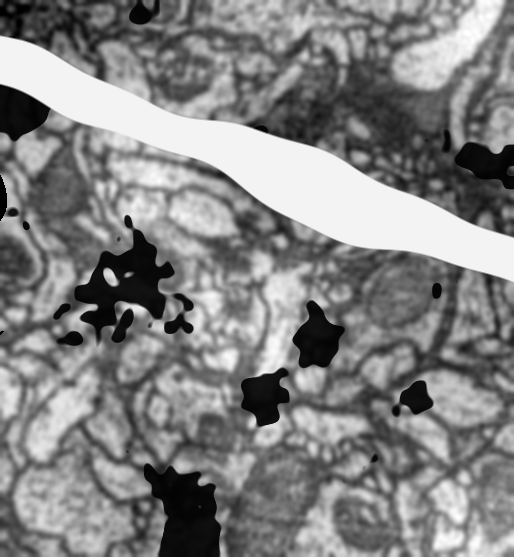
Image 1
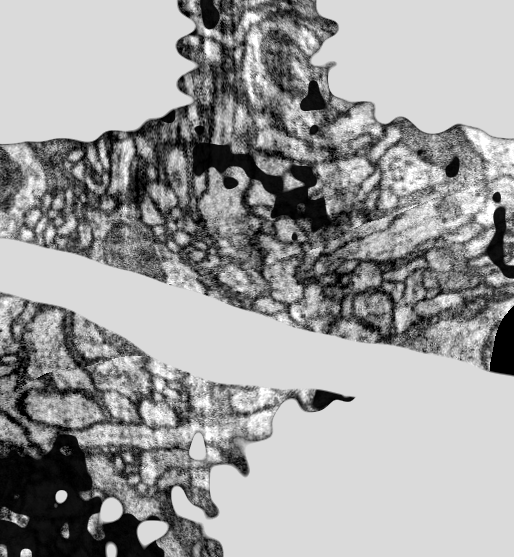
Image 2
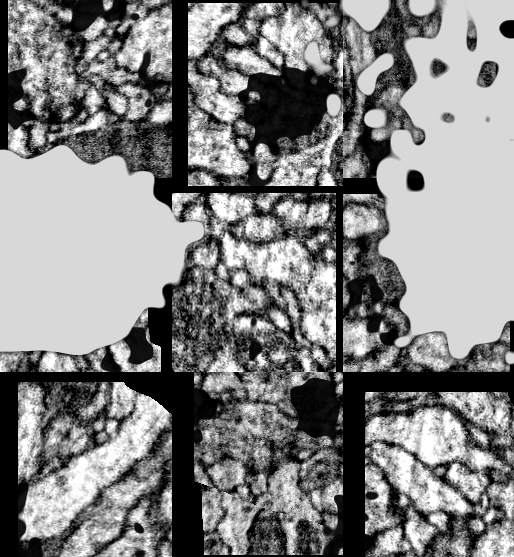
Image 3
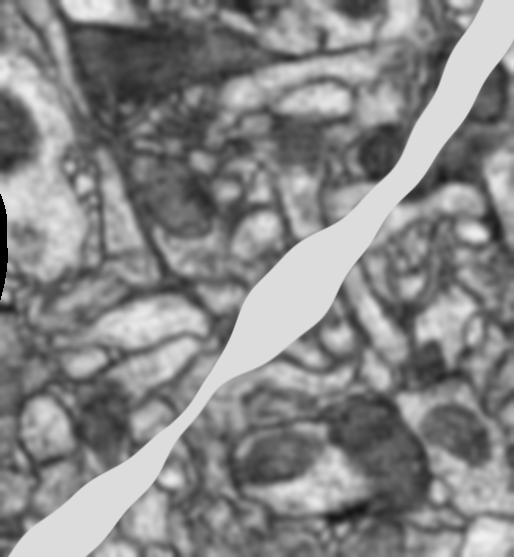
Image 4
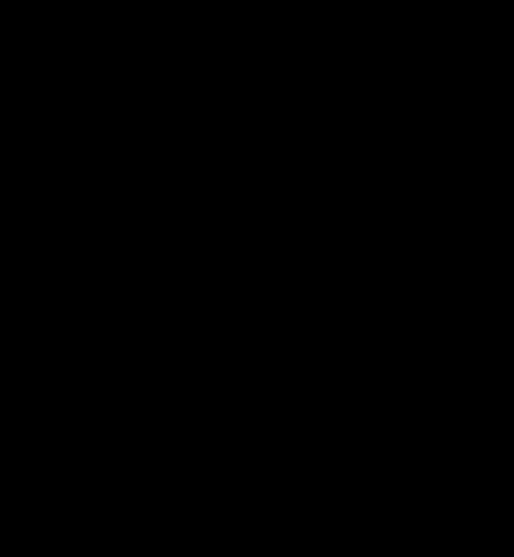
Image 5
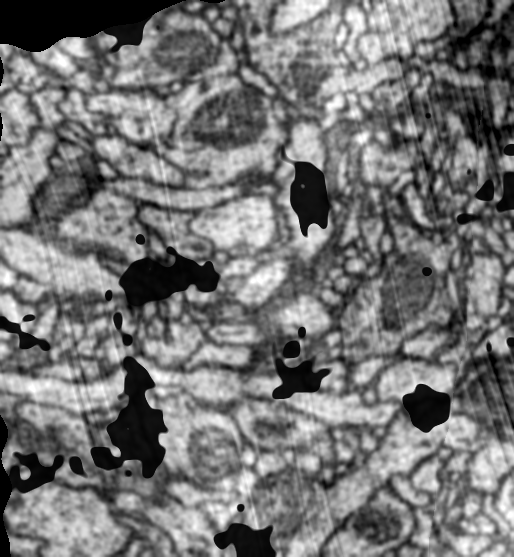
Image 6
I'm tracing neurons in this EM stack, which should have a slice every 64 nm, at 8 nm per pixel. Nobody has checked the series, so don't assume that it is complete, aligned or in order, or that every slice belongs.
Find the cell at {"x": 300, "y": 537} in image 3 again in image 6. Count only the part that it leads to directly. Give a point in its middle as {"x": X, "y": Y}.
{"x": 136, "y": 112}

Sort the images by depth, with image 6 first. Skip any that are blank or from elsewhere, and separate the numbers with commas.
6, 2, 1, 4, 3

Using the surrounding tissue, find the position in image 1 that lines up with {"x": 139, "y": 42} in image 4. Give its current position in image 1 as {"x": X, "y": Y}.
{"x": 375, "y": 100}

